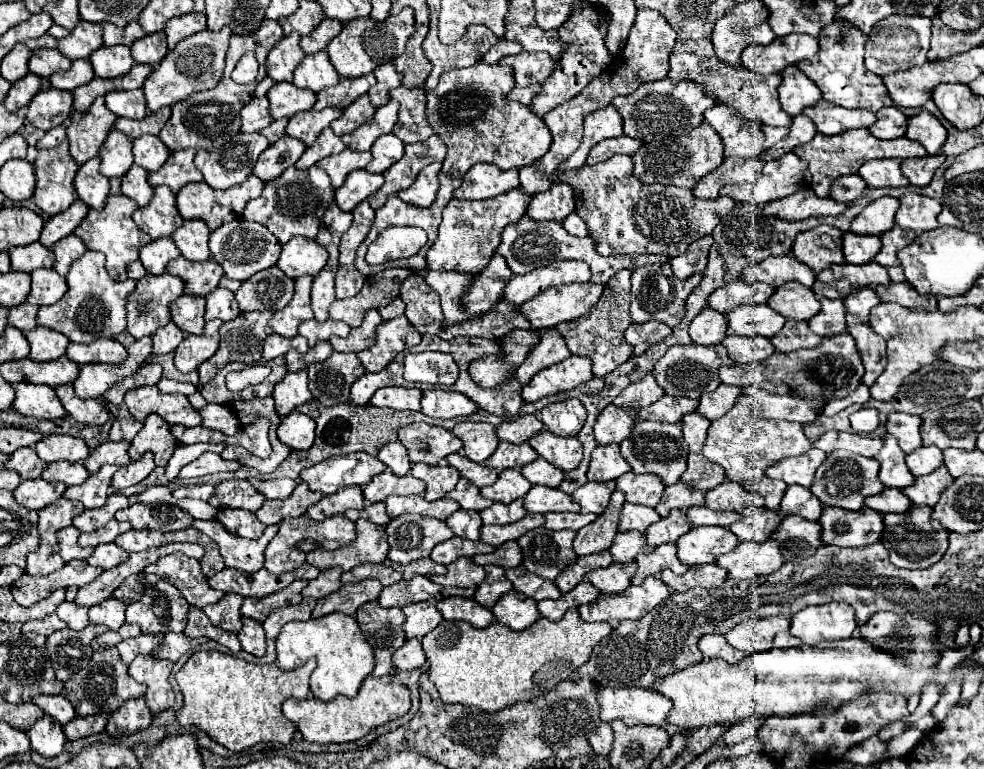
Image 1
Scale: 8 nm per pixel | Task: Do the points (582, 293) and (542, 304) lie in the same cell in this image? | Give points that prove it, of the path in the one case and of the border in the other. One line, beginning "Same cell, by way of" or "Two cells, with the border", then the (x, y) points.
Same cell, by way of (562, 302)

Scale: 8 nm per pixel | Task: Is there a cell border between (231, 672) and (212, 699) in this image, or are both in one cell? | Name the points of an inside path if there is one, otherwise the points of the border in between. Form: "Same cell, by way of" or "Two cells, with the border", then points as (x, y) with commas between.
Same cell, by way of (218, 683)

